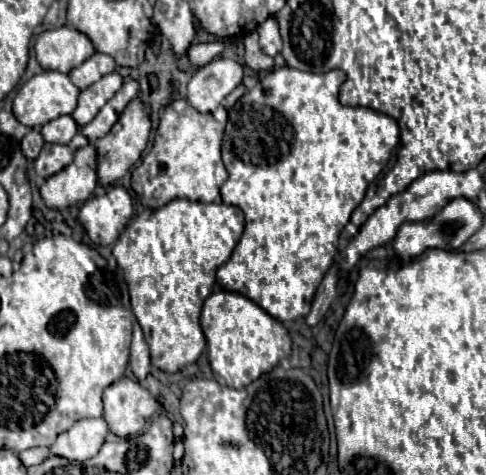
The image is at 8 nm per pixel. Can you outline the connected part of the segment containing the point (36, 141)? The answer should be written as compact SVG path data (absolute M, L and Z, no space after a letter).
M32 128L32 130L22 138L22 152L24 152L26 158L36 158L36 156L40 154L42 146L44 146L44 138L42 138L42 134L40 134L36 128Z

